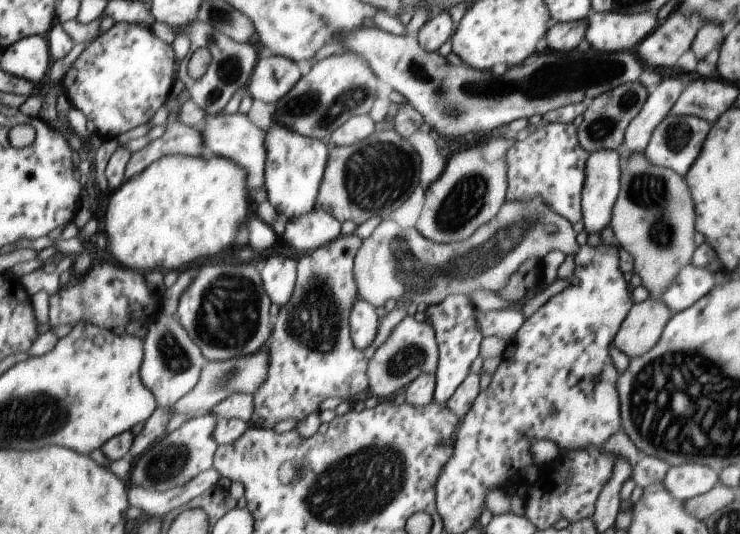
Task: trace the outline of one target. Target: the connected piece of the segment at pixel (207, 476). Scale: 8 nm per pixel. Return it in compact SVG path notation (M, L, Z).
M213 467L207 472L201 472L185 486L175 487L165 492L133 486L129 492L130 503L149 514L164 515L172 510L191 506L198 496L201 496L208 488L216 486L219 480L221 480L221 473Z

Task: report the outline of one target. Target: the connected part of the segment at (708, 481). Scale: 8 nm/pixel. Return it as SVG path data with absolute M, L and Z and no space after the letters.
M683 464L671 466L665 472L662 482L673 498L687 501L694 496L711 490L719 483L718 472L708 466Z

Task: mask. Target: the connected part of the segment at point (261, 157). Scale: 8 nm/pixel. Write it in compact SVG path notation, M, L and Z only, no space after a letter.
M231 113L204 116L205 126L201 134L205 137L205 148L214 156L223 156L235 160L248 171L249 190L259 190L264 186L263 164L265 164L265 134L249 121L246 114Z

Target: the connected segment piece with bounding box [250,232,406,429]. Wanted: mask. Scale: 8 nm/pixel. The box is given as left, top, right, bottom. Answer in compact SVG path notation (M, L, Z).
M353 232L349 235L340 235L309 253L299 255L291 298L278 308L277 317L273 323L272 340L267 346L267 350L271 352L267 376L265 376L264 384L251 394L253 412L251 412L250 425L272 429L280 420L303 421L308 414L319 412L319 404L325 398L337 396L337 398L347 400L349 396L355 396L367 388L368 376L365 376L365 368L368 368L368 362L375 356L376 350L391 336L396 324L406 316L406 306L396 306L387 314L379 312L377 334L371 340L371 344L361 349L353 346L351 334L349 334L349 310L351 310L351 304L359 300L353 264L357 249L361 244L363 240Z

